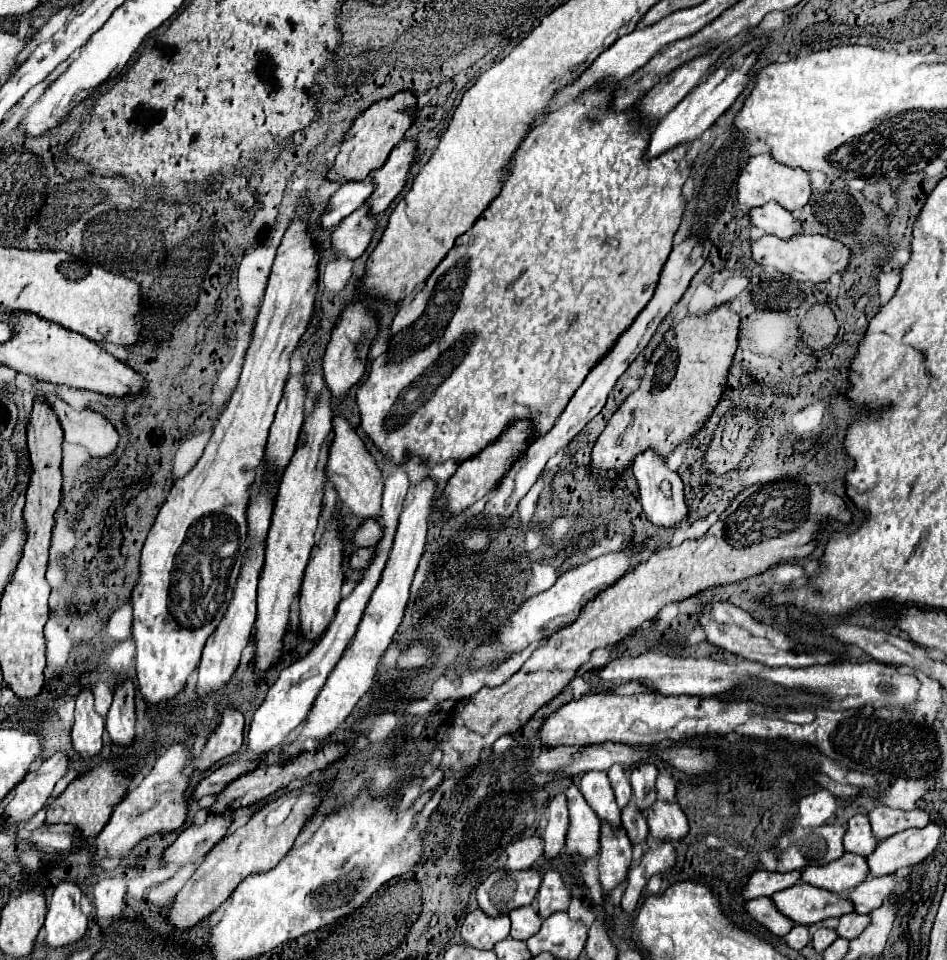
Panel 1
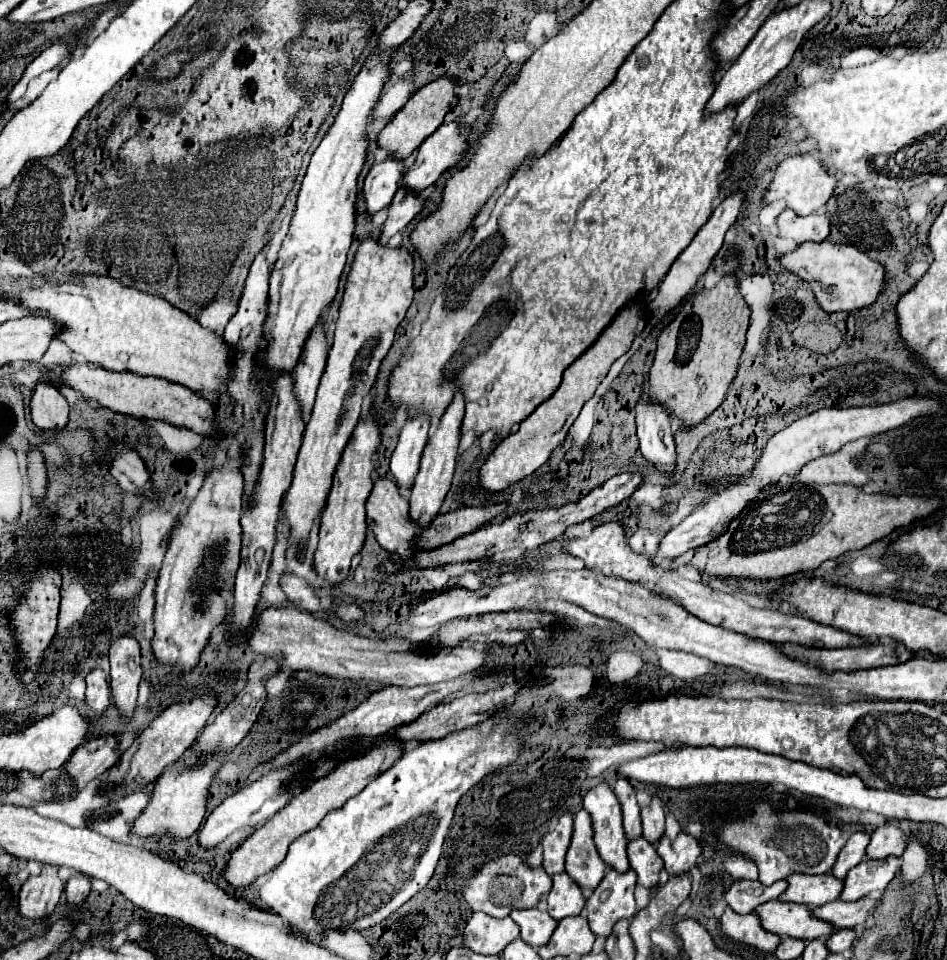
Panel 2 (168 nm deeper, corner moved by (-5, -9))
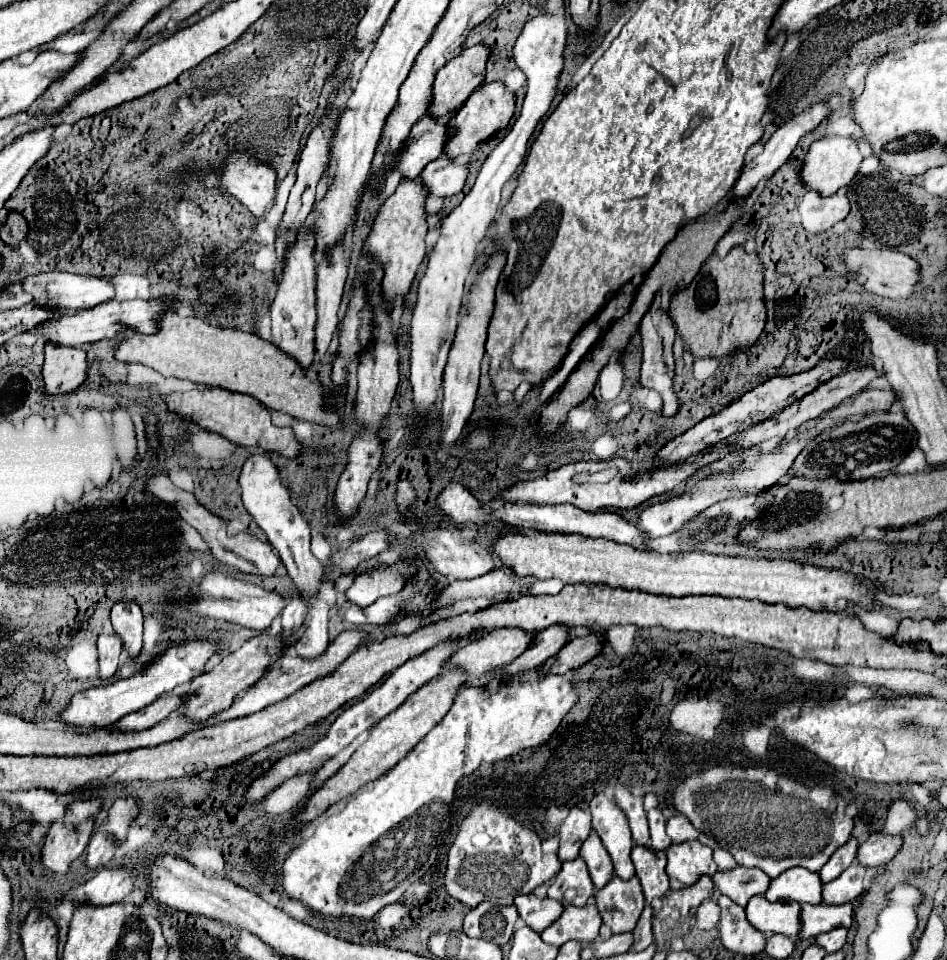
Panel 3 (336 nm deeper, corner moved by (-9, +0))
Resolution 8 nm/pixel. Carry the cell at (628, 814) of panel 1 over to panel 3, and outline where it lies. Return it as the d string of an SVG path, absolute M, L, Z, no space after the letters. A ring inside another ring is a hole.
M636 845L632 851L632 863L636 867L636 877L644 889L646 903L652 903L656 897L664 897L670 891L666 867L666 853L652 851L650 847Z

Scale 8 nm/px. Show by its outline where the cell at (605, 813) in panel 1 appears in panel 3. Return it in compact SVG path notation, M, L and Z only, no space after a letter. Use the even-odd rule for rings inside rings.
M604 793L596 795L590 801L592 827L602 839L606 851L614 861L614 871L620 879L630 879L634 875L634 865L630 861L632 837L628 831L628 823L620 807L616 807L614 799L608 799Z

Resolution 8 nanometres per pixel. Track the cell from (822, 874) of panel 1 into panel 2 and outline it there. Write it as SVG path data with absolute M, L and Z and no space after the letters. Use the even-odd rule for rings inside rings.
M794 874L788 876L788 890L780 896L786 902L798 902L808 906L824 906L836 900L844 888L844 882L834 874Z

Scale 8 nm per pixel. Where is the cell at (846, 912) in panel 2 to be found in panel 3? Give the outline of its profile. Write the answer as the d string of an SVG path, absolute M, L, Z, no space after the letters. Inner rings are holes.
M804 903L800 909L800 939L814 939L820 933L828 933L836 927L844 927L850 929L852 923L852 905L844 903L844 905L808 905Z

